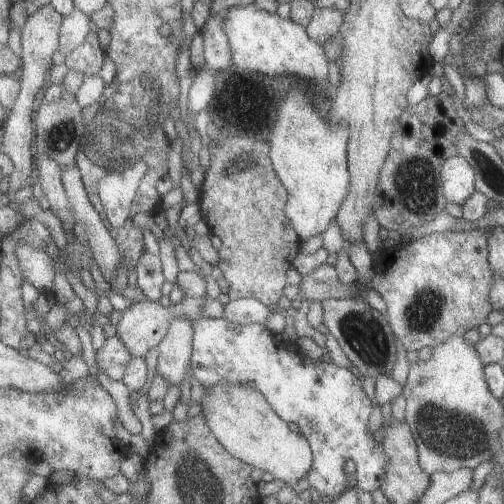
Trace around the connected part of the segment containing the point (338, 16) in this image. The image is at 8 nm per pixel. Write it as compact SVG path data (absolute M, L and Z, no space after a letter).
M318 6L316 15L307 28L314 40L326 46L334 36L341 34L345 19L346 14L342 10Z

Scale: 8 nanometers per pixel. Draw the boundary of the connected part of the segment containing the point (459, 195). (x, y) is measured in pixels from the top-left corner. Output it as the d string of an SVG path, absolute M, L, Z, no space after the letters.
M457 155L443 167L443 188L447 200L463 206L476 192L475 173L472 164L464 156Z

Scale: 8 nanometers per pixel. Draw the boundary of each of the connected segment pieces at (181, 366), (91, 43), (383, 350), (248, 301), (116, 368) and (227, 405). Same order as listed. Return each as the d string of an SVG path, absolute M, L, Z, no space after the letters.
M176 318L170 324L170 332L159 345L158 371L172 386L182 386L191 368L195 340L196 321Z
M91 33L84 44L67 56L65 64L69 70L81 71L87 76L98 76L108 59L107 51L100 44L100 36Z
M332 299L324 301L323 304L325 307L325 325L353 363L353 368L364 379L385 380L383 377L377 379L382 375L386 375L386 379L392 378L396 362L398 362L398 342L396 342L398 338L394 333L389 317L384 312L372 308L363 299Z
M254 297L230 301L224 310L224 317L227 320L240 325L268 324L272 315L280 316L279 313L272 312L272 307Z
M119 335L106 339L103 347L97 352L98 367L106 370L116 381L123 381L133 359L131 350Z
M219 384L207 390L201 405L210 428L237 459L292 486L311 473L315 465L311 442L290 430L290 424L276 413L262 392L244 384Z

